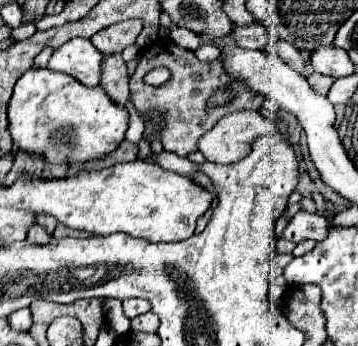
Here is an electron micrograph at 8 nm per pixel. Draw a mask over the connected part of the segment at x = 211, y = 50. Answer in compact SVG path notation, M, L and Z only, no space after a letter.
M202 42L200 48L198 48L194 54L196 54L196 58L198 58L200 62L210 62L210 60L218 60L220 48L218 48L216 44L206 44L206 42Z

